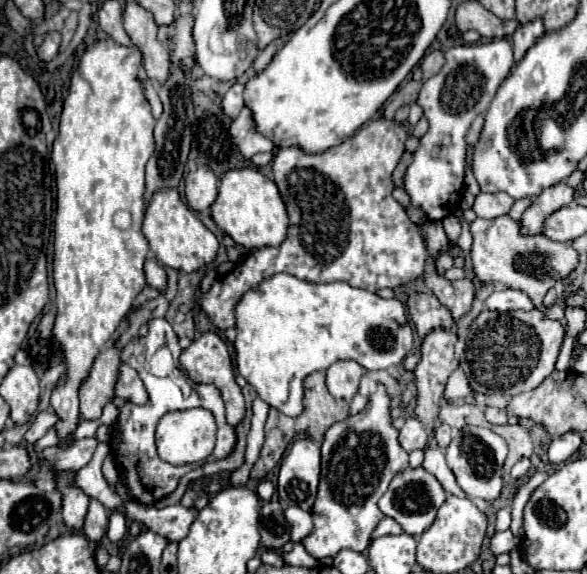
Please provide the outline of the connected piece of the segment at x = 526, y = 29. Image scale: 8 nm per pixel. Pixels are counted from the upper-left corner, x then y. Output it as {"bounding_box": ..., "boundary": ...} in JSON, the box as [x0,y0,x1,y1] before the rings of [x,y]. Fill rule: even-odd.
{"bounding_box":[512,17,546,61],"boundary":[[[536,17],[534,21],[522,23],[514,35],[512,35],[512,45],[514,45],[514,59],[520,61],[524,57],[524,53],[534,45],[534,41],[538,37],[542,37],[542,33],[546,33],[544,25],[542,25],[542,17]]]}

